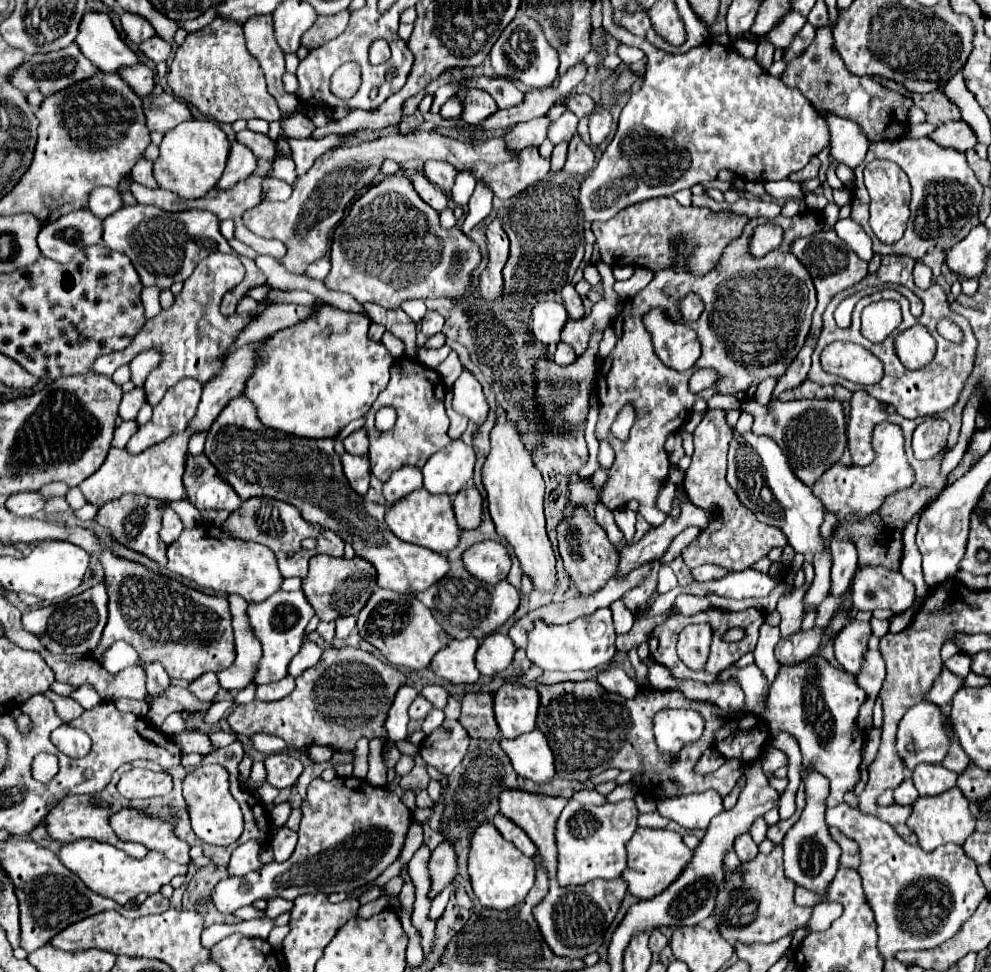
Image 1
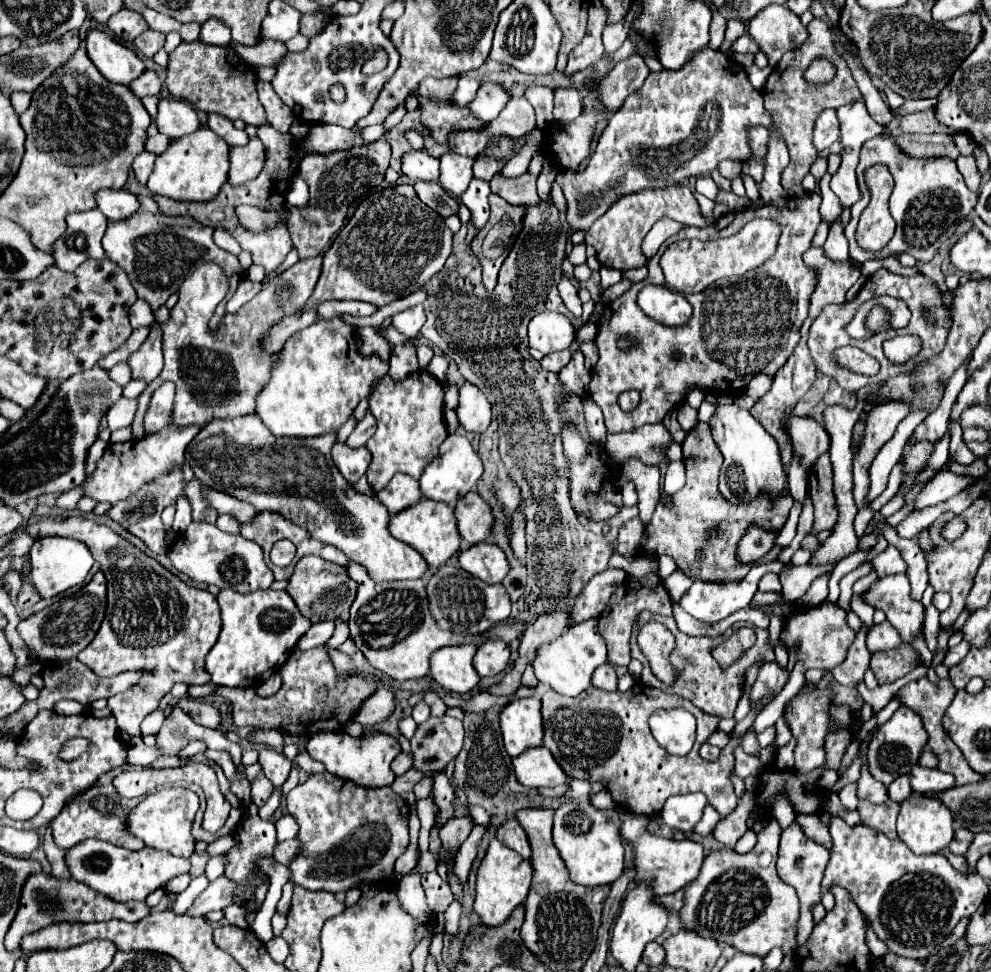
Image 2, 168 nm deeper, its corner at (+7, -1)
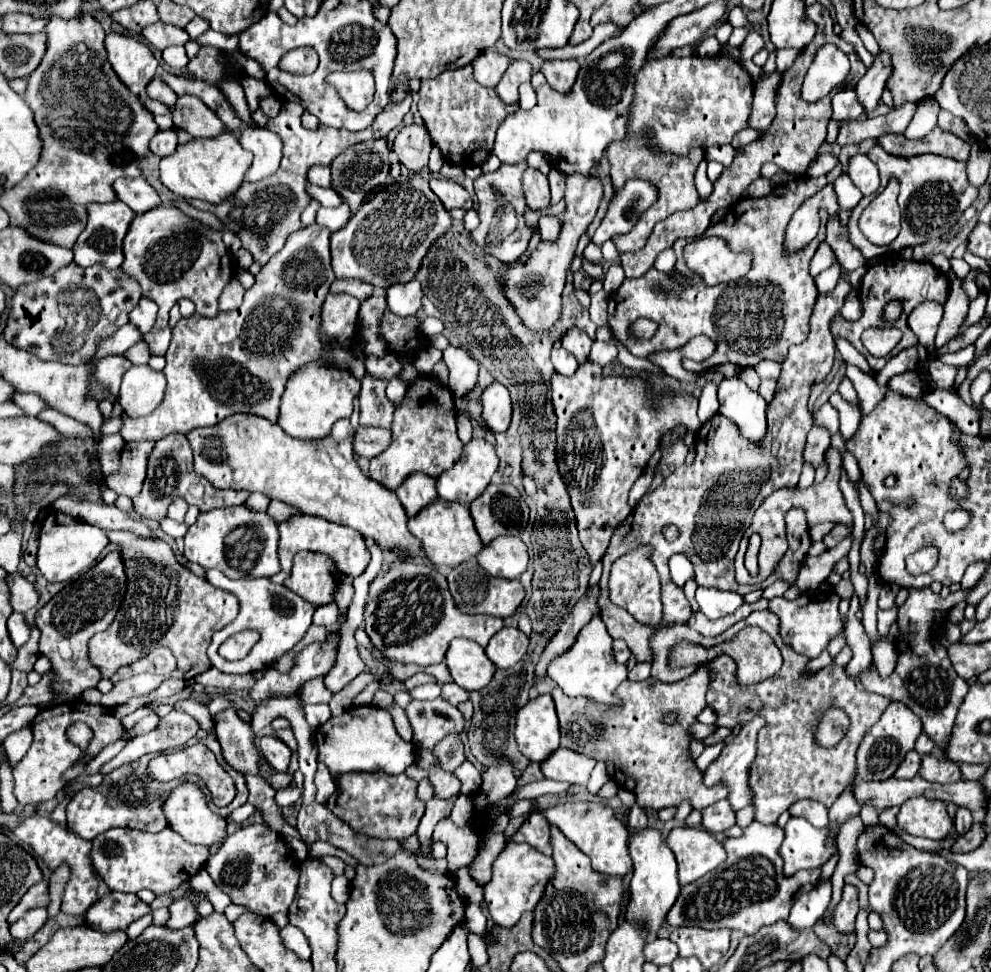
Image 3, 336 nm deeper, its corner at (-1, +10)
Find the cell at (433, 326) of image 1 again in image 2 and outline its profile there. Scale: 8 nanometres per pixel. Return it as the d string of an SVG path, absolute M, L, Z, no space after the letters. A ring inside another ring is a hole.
M415 305L415 307L411 307L411 309L403 311L403 313L397 313L393 317L393 327L399 333L403 333L405 337L409 337L409 339L415 339L419 335L423 323L425 323L425 309L423 309L423 305Z

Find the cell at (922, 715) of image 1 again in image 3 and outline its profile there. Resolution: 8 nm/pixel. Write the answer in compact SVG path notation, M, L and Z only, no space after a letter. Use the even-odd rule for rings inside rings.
M891 702L885 712L881 714L881 718L877 720L877 724L873 724L867 732L867 736L863 738L863 744L859 746L857 752L857 776L861 780L887 780L895 774L895 770L899 768L901 760L905 758L905 754L915 746L917 736L921 734L921 720L919 716L915 716L905 704L899 702Z

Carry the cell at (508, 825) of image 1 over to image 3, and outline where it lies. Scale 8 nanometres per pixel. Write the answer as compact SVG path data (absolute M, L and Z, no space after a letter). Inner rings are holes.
M533 812L525 824L517 830L517 834L513 836L515 842L527 842L529 846L537 848L539 852L543 852L545 856L551 856L551 826L545 820L545 816L541 812Z

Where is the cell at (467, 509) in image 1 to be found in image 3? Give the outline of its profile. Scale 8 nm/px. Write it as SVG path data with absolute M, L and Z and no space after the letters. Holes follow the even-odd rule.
M489 484L479 500L471 502L475 528L485 544L497 536L515 536L529 524L529 506L523 494L511 484Z

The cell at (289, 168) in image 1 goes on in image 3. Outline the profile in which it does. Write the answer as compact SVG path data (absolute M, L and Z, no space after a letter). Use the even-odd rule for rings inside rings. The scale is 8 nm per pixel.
M311 184L309 194L311 194L311 198L317 198L321 202L321 206L329 206L329 208L335 208L343 202L341 196L333 188L319 188L319 186Z

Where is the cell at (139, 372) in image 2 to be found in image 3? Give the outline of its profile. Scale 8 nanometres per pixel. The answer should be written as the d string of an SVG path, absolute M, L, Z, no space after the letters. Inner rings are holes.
M163 204L149 212L137 214L131 222L123 240L123 270L139 282L143 298L153 300L159 306L155 326L143 336L151 354L165 356L171 340L171 328L167 324L169 310L181 298L189 298L201 316L215 316L219 312L219 292L223 292L235 270L233 256L225 248L221 236L223 232L215 232L209 226L185 216L179 208Z

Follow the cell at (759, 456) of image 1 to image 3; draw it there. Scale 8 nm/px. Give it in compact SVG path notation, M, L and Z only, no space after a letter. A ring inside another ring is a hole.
M739 376L723 378L719 384L719 414L733 420L741 434L759 442L767 432L767 402L753 392Z

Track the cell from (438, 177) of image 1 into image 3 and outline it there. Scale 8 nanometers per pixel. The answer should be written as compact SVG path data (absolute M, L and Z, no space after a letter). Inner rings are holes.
M407 126L401 128L401 132L397 134L391 146L391 150L399 156L399 162L411 172L419 172L427 166L431 148L433 148L431 138L423 128L407 130Z

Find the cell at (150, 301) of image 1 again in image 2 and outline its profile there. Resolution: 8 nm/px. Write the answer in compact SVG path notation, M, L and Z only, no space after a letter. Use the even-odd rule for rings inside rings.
M137 299L137 303L129 309L129 321L131 321L131 327L137 329L143 325L151 325L155 321L155 317L153 317L151 307L147 307L147 303L143 303L143 299Z

